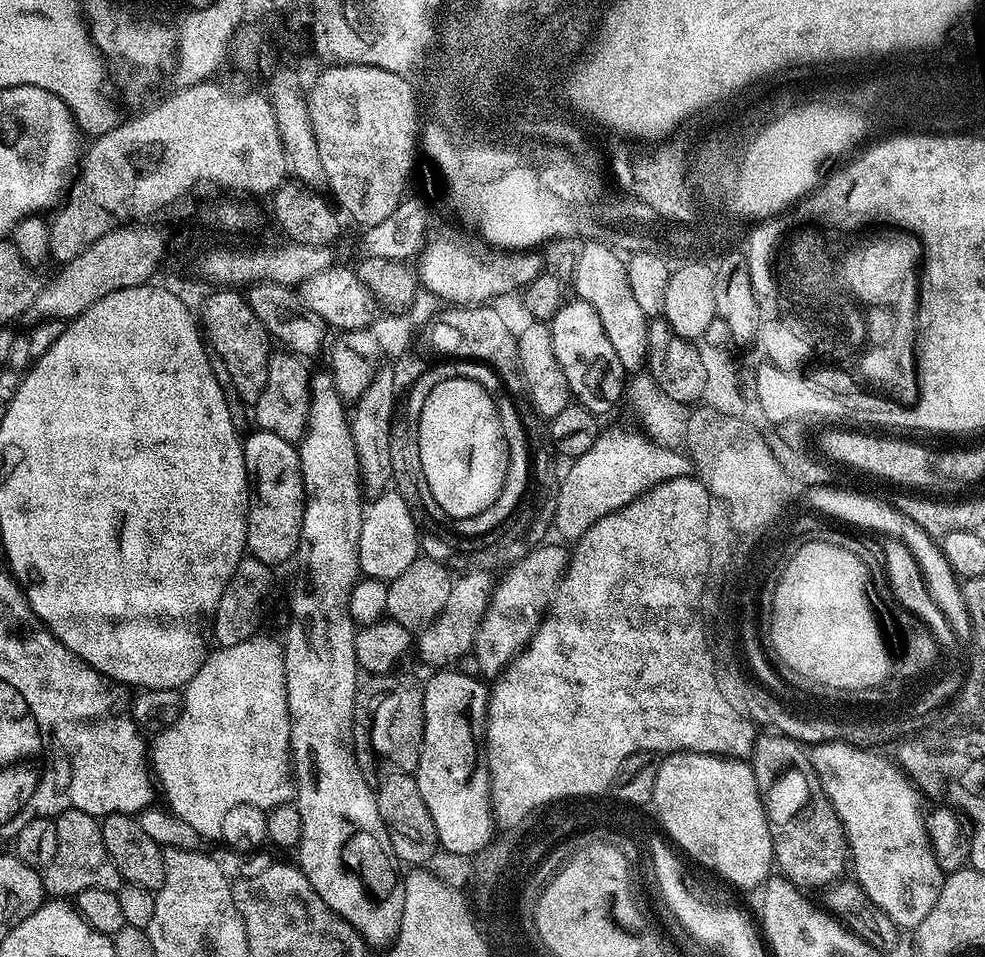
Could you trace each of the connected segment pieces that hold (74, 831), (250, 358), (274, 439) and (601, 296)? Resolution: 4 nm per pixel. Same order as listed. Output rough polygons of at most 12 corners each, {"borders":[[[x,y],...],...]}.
{"borders":[[[77,808],[55,817],[58,851],[45,893],[116,893],[121,878],[100,820]],[[236,290],[198,312],[244,403],[266,386],[270,337]],[[243,437],[251,559],[295,557],[304,517],[297,445]],[[585,243],[575,295],[594,306],[625,373],[648,363],[648,321],[625,257]]]}

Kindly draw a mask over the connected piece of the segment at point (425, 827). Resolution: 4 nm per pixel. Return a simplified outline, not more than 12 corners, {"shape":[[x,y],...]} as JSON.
{"shape":[[415,775],[375,789],[397,861],[424,866],[440,839]]}

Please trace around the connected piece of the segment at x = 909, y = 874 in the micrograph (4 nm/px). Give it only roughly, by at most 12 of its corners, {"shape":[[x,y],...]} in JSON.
{"shape":[[842,741],[812,769],[856,883],[901,930],[946,873],[915,785]]}

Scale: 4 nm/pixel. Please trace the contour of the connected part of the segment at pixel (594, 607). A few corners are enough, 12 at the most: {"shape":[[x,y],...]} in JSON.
{"shape":[[705,486],[575,541],[486,701],[500,820],[635,752],[747,761],[696,650]]}

